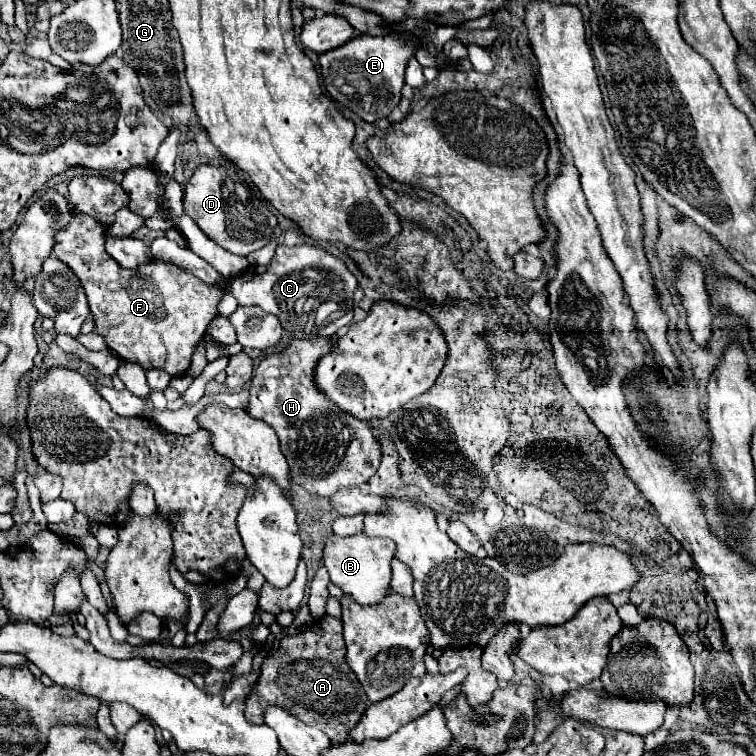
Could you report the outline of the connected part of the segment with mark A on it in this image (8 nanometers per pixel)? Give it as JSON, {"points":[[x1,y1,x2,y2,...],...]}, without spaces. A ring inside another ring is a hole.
{"points":[[324,616,300,628,296,634,282,636,276,654,268,656,252,692,246,696,246,718,262,724,266,706,282,706,308,726,320,728,332,744,348,740,348,732,358,724,368,706,368,698,356,674,344,660,342,622,334,616]]}

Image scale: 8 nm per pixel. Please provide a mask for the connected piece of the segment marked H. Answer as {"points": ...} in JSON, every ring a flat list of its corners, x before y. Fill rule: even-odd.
{"points":[[330,338,292,340,284,350,264,356,264,360,258,362,250,382,250,406,248,406,248,414,252,418,264,420,276,430,282,452,290,464,292,480,310,494,322,498,334,496,340,488,354,488,362,482,368,482,376,474,382,456,374,432,368,428,368,422,356,420,354,416,336,408,324,394,318,392,314,384,314,366,318,358,324,356,330,348,332,348]]}

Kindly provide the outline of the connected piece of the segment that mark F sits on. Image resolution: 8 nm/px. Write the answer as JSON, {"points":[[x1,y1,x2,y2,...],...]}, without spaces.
{"points":[[76,214,68,222,68,226,56,234,54,244,54,256,70,266,70,270,84,286,88,306,96,318,96,332,104,336,108,348,122,360,138,362,142,368,158,368,168,372,170,376,186,374,186,370,190,368,192,350,204,338,208,322,212,322,218,314,216,306,226,290,222,286,206,284,194,274,162,260,152,260,138,270,124,270,122,266,118,266,118,262,114,262,114,258,110,258,110,254,106,254,104,242,106,238,102,236,102,224,98,224,90,216]]}

